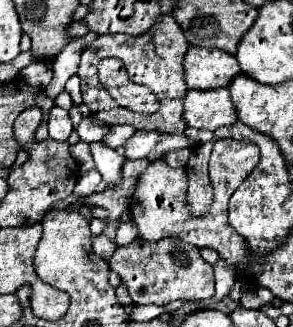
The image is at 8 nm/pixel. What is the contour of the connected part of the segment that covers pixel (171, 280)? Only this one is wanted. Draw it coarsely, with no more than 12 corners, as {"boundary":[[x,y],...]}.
{"boundary":[[180,238],[110,258],[134,304],[210,300],[214,270]]}

